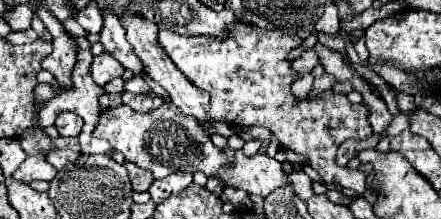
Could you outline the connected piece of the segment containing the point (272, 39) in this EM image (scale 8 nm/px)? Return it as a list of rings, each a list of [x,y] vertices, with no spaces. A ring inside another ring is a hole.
[[[232,23],[228,27],[228,33],[224,39],[220,37],[208,37],[208,35],[198,35],[198,37],[186,37],[186,35],[178,35],[176,31],[164,29],[158,35],[160,45],[164,47],[164,51],[172,57],[174,65],[202,91],[210,93],[210,115],[216,121],[222,123],[230,123],[230,125],[260,125],[270,129],[278,141],[288,147],[294,153],[306,155],[310,159],[310,165],[320,173],[320,177],[326,183],[336,183],[344,189],[354,191],[356,195],[362,195],[366,189],[366,171],[362,169],[348,169],[348,167],[340,167],[336,163],[336,151],[338,147],[346,141],[346,139],[366,139],[368,135],[372,135],[372,127],[368,123],[368,109],[366,105],[352,105],[346,95],[342,93],[334,93],[334,91],[322,91],[316,93],[316,97],[306,95],[306,99],[296,99],[292,95],[292,83],[296,77],[296,71],[292,69],[292,61],[288,59],[288,53],[296,47],[302,47],[302,39],[300,37],[290,37],[286,33],[280,31],[266,31],[266,29],[258,29],[254,25],[248,23]]]

